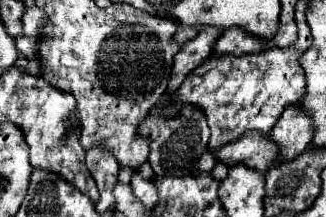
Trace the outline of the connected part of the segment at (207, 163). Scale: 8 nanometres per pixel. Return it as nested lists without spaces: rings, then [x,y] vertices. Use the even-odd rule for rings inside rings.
[[[207,150],[201,158],[199,158],[199,164],[195,166],[195,170],[213,170],[215,168],[215,164],[217,164],[217,156],[213,154],[213,150]]]

